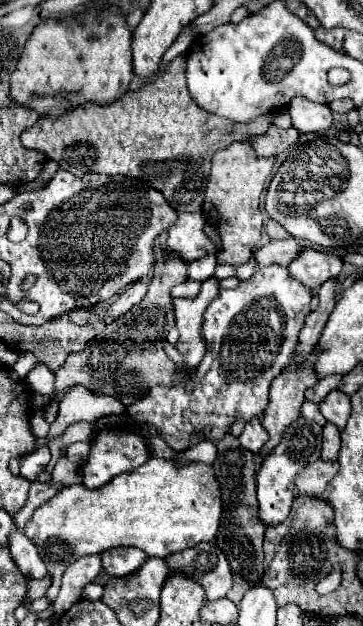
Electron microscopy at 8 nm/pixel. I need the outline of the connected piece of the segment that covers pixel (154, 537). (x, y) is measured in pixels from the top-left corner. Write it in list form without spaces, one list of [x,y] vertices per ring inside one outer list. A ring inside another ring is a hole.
[[[150,458],[140,468],[120,474],[100,488],[86,488],[82,484],[62,488],[54,498],[36,508],[26,522],[24,534],[38,548],[52,574],[52,586],[46,598],[54,602],[60,590],[60,578],[74,560],[120,546],[136,546],[148,556],[166,558],[194,544],[212,542],[220,516],[222,500],[212,466],[190,462],[178,468],[170,460]]]

